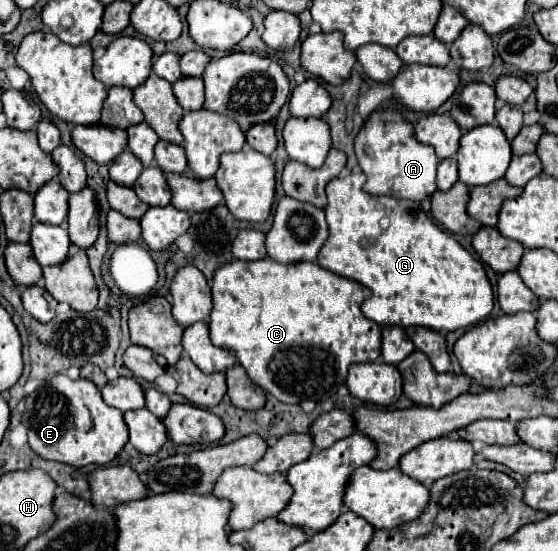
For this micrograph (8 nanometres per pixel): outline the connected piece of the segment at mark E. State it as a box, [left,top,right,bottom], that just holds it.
[21,374,127,468]

